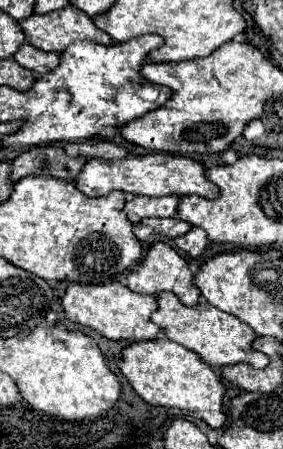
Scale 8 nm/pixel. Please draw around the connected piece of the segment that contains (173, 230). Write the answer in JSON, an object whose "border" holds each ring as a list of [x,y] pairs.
{"border":[[[167,217],[167,219],[143,219],[143,223],[147,227],[151,227],[155,233],[167,237],[167,239],[175,239],[181,237],[183,233],[187,233],[191,229],[191,223],[181,221],[177,217]]]}

